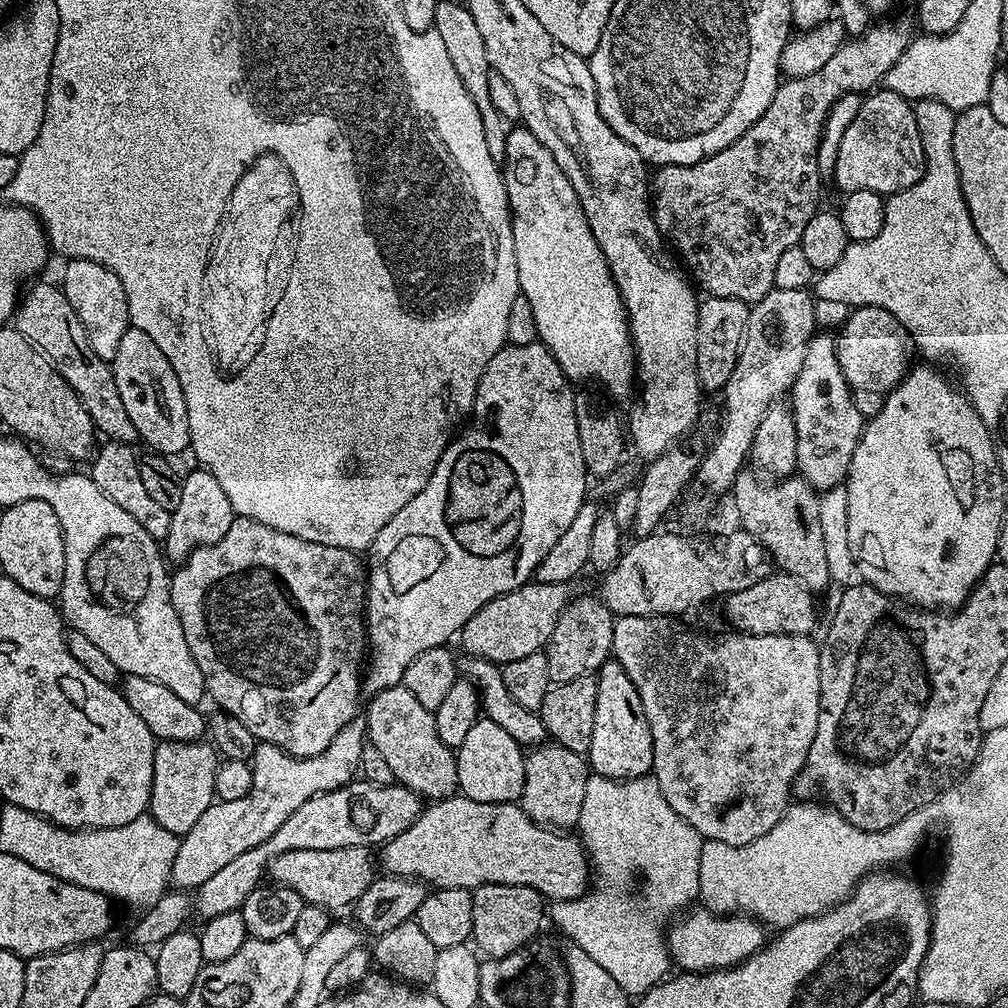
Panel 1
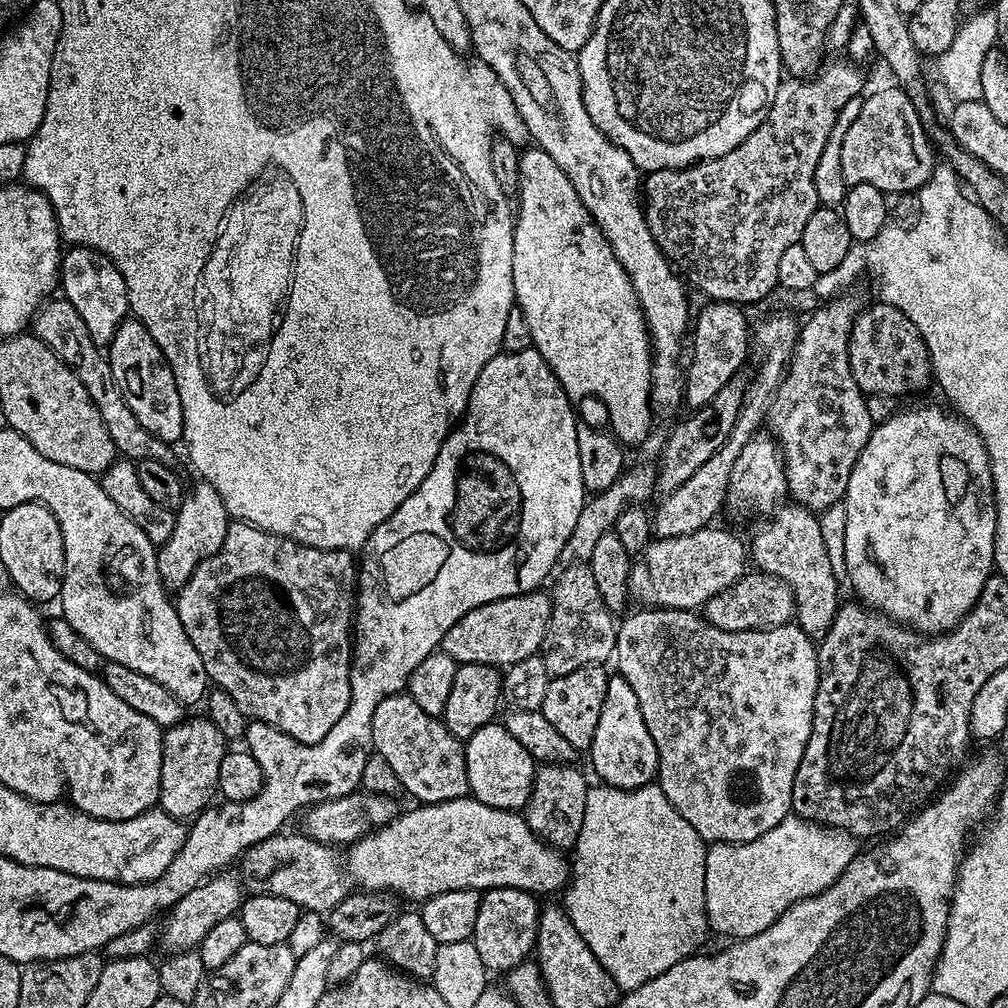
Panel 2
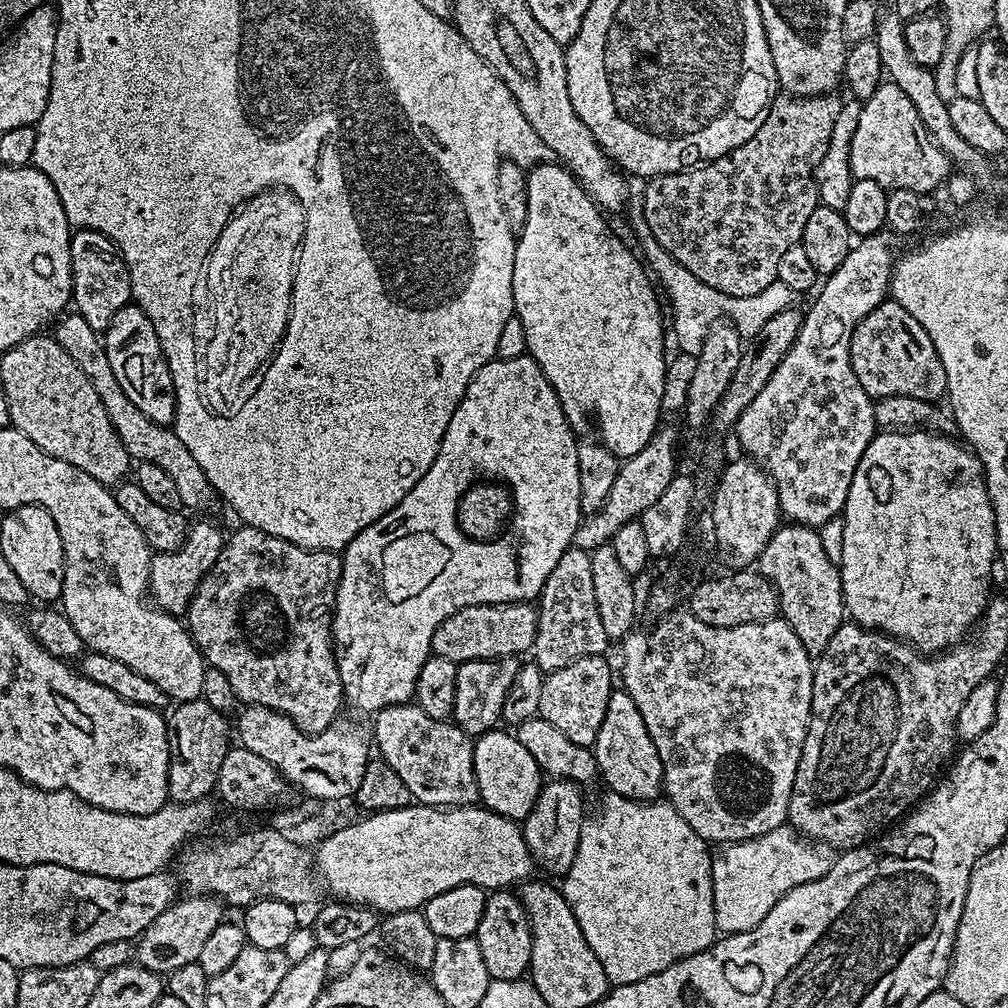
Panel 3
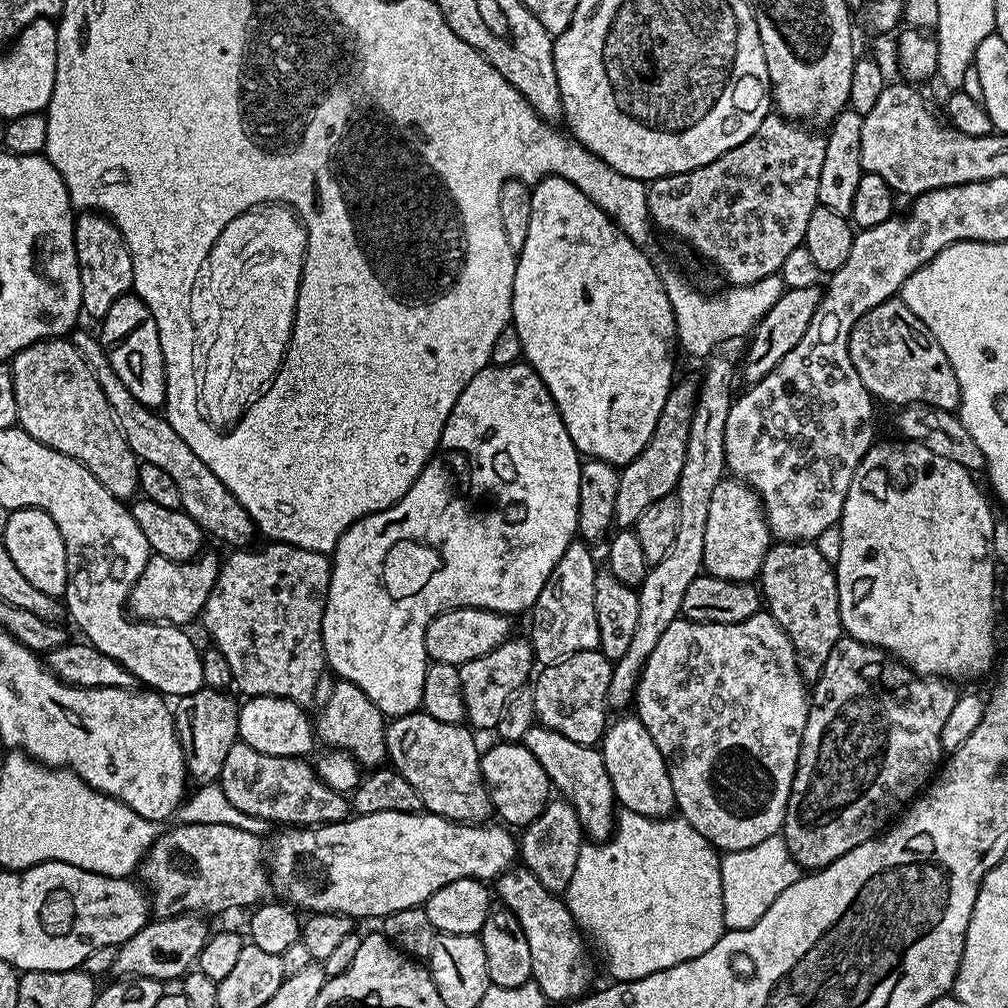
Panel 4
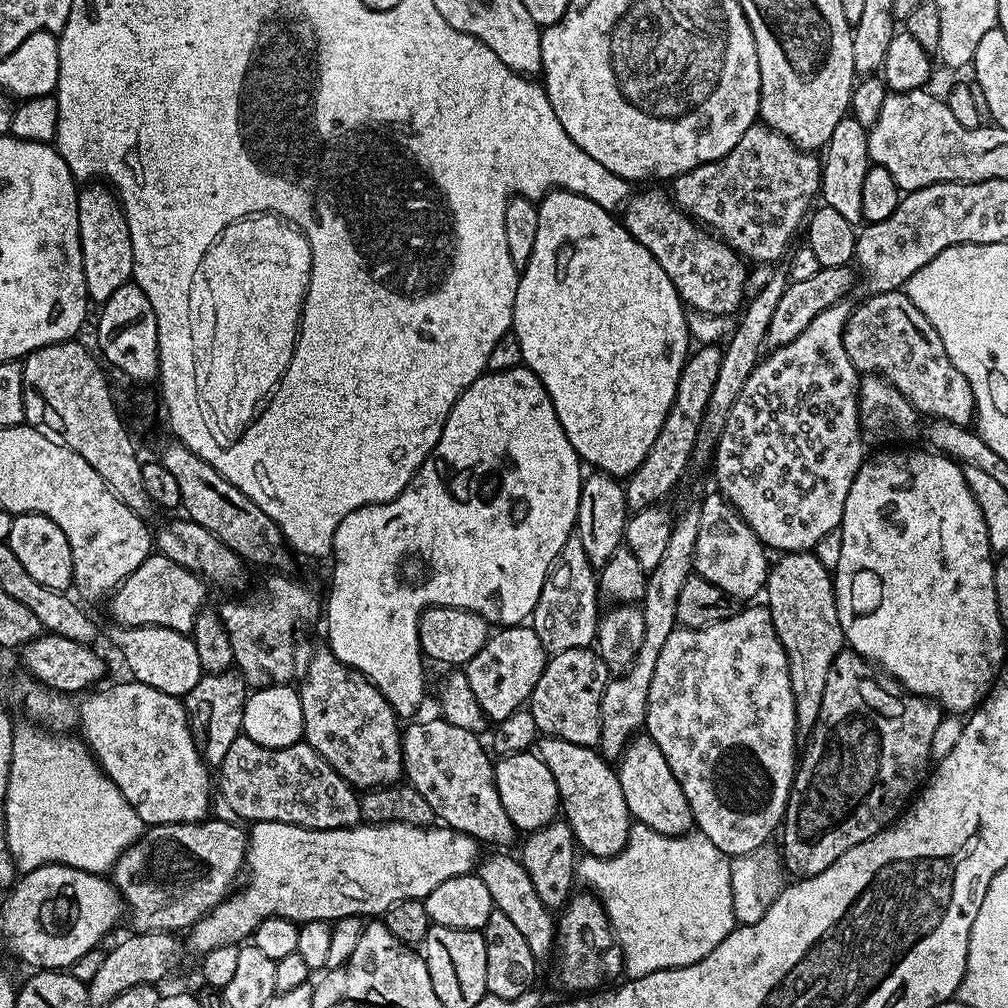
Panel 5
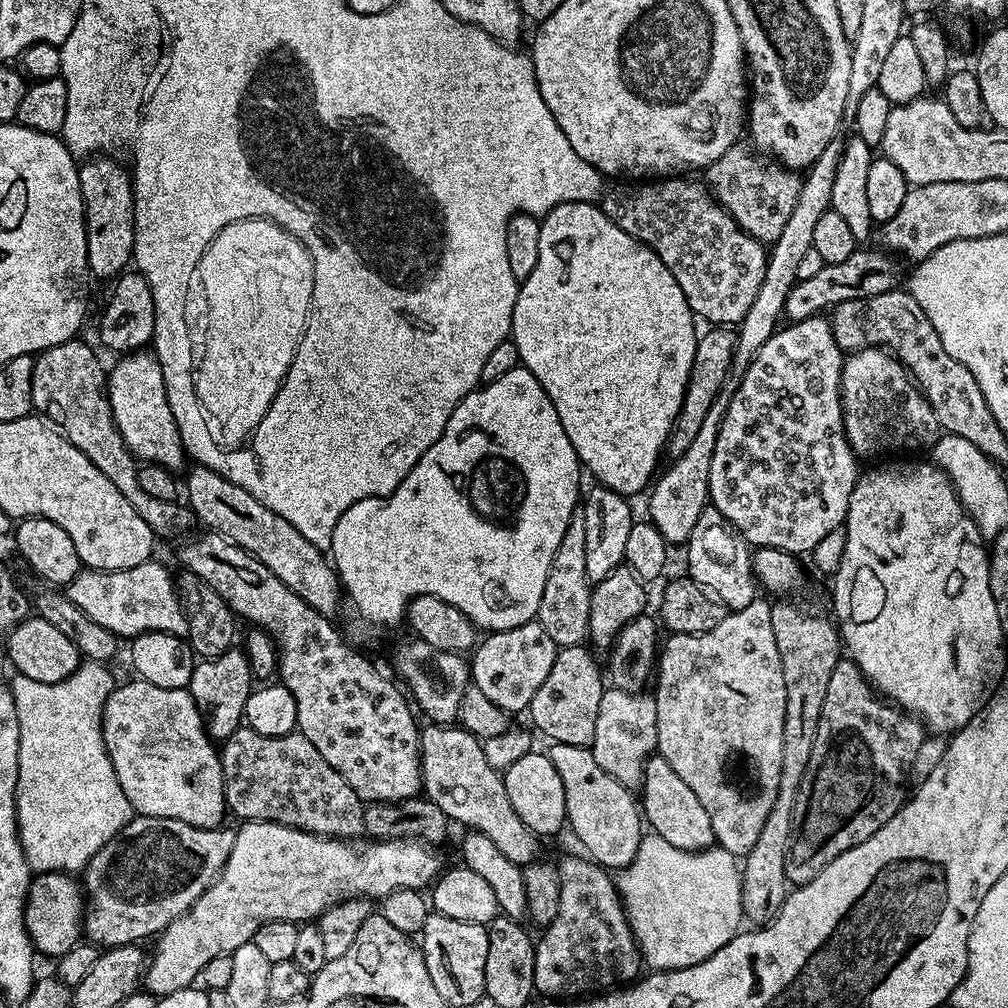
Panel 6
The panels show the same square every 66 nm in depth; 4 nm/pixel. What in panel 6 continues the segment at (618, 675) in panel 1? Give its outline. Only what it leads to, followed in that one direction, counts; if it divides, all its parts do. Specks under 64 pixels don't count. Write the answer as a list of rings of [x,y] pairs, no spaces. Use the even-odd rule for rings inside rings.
[[[653,754],[644,761],[643,792],[642,816],[646,821],[647,827],[649,824],[652,827],[649,829],[655,835],[666,838],[666,842],[670,842],[670,846],[678,846],[678,850],[701,852],[704,848],[710,848],[716,844],[714,826],[710,826],[710,816],[703,809],[702,802],[698,802],[698,798],[694,795],[694,790],[690,790],[690,786],[686,786],[686,782],[682,782],[682,778],[678,778],[678,774],[674,774],[674,770],[670,767],[670,762],[666,762],[666,758]]]

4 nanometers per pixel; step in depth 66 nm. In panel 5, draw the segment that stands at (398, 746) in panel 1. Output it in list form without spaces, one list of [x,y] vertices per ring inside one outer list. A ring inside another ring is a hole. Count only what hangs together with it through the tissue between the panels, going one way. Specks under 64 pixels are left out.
[[[443,718],[435,719],[417,719],[412,722],[417,724],[403,729],[400,741],[407,783],[430,802],[430,810],[441,825],[465,832],[484,846],[510,843],[518,832],[502,806],[502,798],[498,798],[494,760],[485,741],[483,744],[475,732],[450,726]]]

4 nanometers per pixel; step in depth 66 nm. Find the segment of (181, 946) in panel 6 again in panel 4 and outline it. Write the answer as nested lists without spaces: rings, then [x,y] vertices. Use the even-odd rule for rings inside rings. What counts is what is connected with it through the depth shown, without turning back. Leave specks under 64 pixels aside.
[[[427,810],[365,812],[347,820],[339,820],[336,824],[281,831],[284,833],[277,838],[276,845],[270,848],[270,872],[275,883],[276,880],[280,883],[281,890],[288,892],[287,899],[293,905],[301,904],[305,913],[341,912],[353,918],[383,918],[398,911],[423,906],[434,890],[442,890],[442,886],[458,882],[458,878],[492,882],[513,867],[518,856],[517,837],[511,836],[507,827],[492,823],[458,824]]]

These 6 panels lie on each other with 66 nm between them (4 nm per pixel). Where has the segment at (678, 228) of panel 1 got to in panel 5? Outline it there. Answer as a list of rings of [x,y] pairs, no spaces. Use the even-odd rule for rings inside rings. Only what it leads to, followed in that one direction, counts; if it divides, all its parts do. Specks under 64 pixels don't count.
[[[757,122],[750,126],[750,130],[746,130],[746,134],[742,134],[742,138],[738,138],[734,150],[714,162],[675,177],[670,184],[670,195],[678,207],[725,240],[745,261],[768,266],[771,260],[778,259],[780,255],[783,257],[793,247],[792,239],[799,228],[801,231],[813,207],[812,199],[817,199],[820,191],[821,167],[819,155],[794,146],[767,124]]]

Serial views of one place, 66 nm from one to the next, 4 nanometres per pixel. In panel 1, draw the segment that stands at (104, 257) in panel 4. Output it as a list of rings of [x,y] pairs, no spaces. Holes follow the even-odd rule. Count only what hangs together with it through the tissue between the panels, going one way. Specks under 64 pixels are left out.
[[[68,260],[65,265],[62,287],[66,298],[70,298],[70,306],[74,306],[74,314],[78,314],[78,319],[82,321],[82,330],[86,330],[90,350],[94,350],[98,358],[110,362],[114,354],[118,354],[122,334],[126,334],[130,327],[126,290],[122,290],[118,274],[114,274],[98,262]]]

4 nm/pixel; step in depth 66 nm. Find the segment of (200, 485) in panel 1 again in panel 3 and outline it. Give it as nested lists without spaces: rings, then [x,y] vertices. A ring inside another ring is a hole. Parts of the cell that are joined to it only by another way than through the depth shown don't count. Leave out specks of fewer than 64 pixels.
[[[204,520],[201,524],[193,523],[189,527],[188,536],[178,550],[158,552],[153,555],[148,575],[148,592],[159,611],[177,618],[183,617],[187,613],[198,586],[206,578],[206,574],[214,566],[214,562],[218,562],[218,554],[222,554],[225,539],[225,533],[220,533],[218,525]]]

